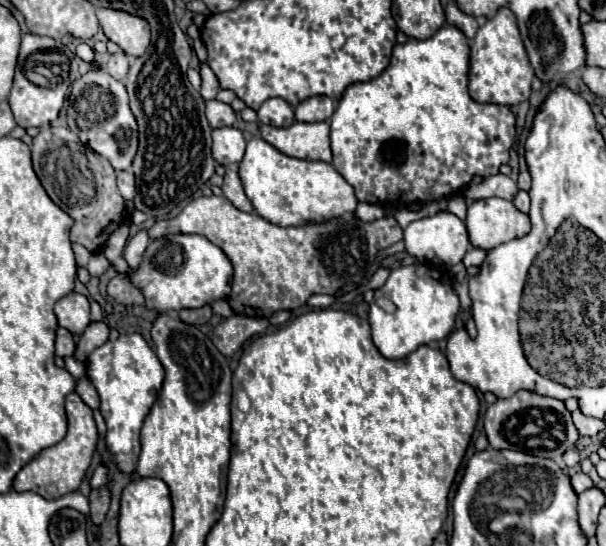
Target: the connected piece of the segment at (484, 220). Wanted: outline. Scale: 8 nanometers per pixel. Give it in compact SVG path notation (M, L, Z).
M486 198L468 206L466 228L474 248L492 250L502 242L526 236L530 218L508 200Z

